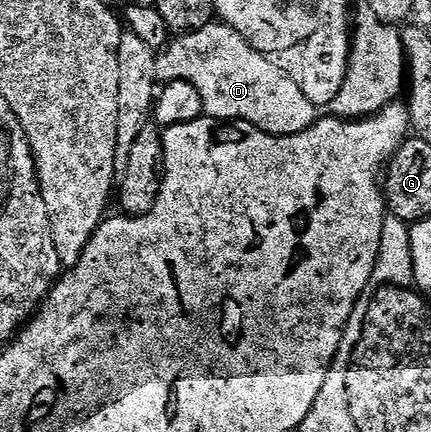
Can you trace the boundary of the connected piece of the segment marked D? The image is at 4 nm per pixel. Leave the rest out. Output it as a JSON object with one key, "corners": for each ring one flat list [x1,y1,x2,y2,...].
{"corners":[[213,23,193,33,177,36,157,56,156,75,164,83,185,80,186,83,193,84,202,97,204,113,217,121,245,121,275,137,306,131,315,121,320,120,321,110,316,110,315,103,304,94,303,87,290,74,283,73,272,61,275,60,271,56,258,52,229,25]]}

